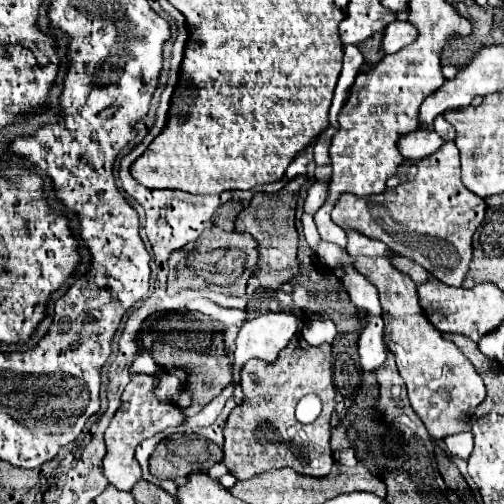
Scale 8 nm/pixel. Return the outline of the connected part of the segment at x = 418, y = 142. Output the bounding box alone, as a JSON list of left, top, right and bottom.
[398,127,442,159]

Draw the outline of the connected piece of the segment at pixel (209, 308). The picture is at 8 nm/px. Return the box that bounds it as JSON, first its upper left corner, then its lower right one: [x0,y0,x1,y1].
[194,299,246,329]

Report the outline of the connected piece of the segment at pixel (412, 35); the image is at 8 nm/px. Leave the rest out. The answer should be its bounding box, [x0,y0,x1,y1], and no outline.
[382,21,416,55]

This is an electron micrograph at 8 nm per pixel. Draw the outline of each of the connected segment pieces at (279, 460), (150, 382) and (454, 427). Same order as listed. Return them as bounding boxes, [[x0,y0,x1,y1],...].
[[224,335,334,481],[104,375,184,491],[354,257,486,441]]

